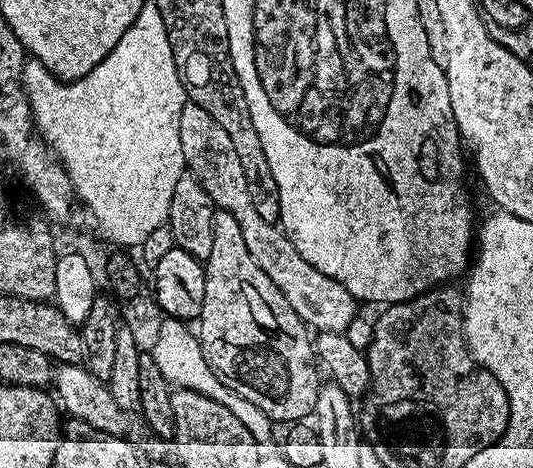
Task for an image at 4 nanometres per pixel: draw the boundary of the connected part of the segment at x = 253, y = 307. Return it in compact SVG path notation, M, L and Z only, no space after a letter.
M230 212L214 213L212 254L204 267L204 306L196 321L196 335L208 366L228 390L236 390L252 406L260 406L271 421L305 421L313 413L320 387L311 329L288 306L288 298L276 290L276 282L256 266Z

